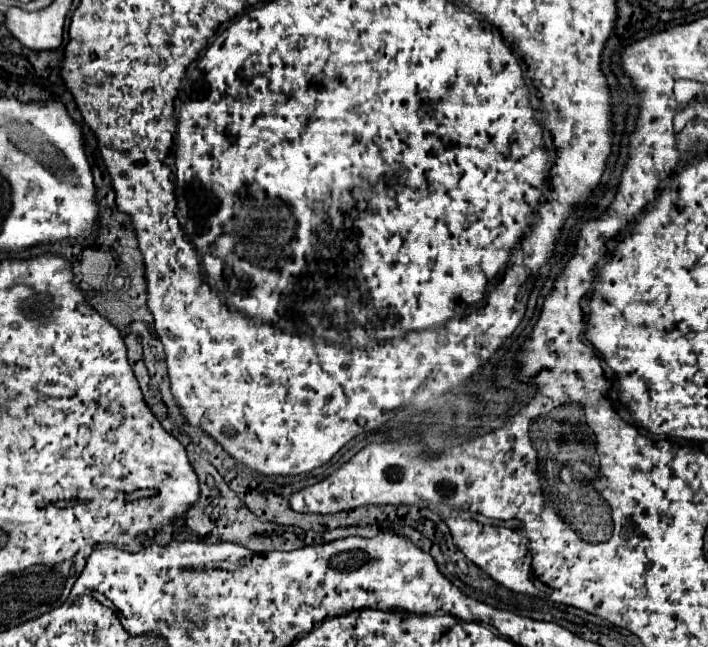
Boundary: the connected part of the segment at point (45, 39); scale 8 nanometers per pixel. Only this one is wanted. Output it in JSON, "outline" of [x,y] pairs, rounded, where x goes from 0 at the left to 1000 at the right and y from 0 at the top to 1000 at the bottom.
{"outline":[[[13,12],[7,19],[7,43],[44,77],[75,77],[86,71],[92,25],[95,19],[35,19],[30,12]]]}

